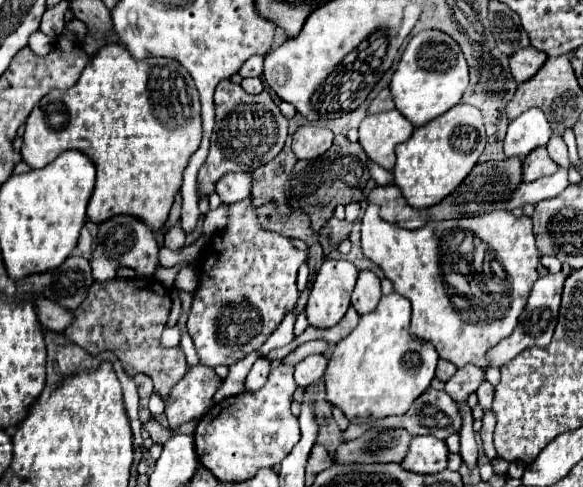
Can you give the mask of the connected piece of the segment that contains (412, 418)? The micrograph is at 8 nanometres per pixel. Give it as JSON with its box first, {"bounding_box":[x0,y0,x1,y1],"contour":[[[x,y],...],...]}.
{"bounding_box":[373,389,461,439],"contour":[[[427,389],[405,415],[387,417],[375,421],[373,425],[403,427],[413,435],[433,435],[437,439],[447,439],[451,433],[459,433],[461,417],[453,399],[445,391]]]}

